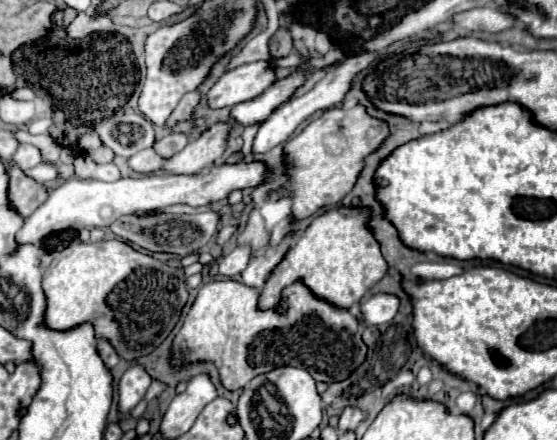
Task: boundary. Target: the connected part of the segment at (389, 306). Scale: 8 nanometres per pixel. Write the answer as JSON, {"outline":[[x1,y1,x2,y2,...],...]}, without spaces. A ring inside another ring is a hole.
{"outline":[[372,295,360,303,362,319,370,325,388,323,398,311,398,299,394,295]]}

